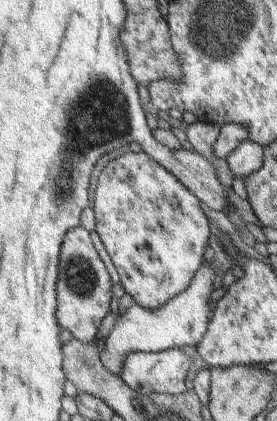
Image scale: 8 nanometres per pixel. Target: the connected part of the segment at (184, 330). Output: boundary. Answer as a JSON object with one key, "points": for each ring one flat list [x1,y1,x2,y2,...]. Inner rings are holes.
{"points":[[205,265,194,274,193,281,186,287,186,291,181,291,164,305,155,310,142,308,134,303,130,305,124,315,120,318,112,316,112,321,105,333,104,350,99,352,100,364,119,377,126,355,134,352,159,352,170,348,183,346,196,346,204,337,209,323,206,319,206,309,208,309,208,295,210,295,210,281,212,281,212,271]]}

